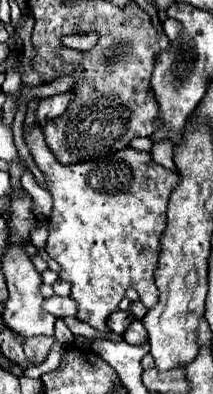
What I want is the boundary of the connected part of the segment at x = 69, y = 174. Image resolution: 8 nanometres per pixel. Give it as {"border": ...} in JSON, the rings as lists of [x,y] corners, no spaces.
{"border":[[[38,126],[24,127],[24,140],[36,166],[44,172],[48,192],[54,198],[54,208],[50,216],[50,236],[46,252],[54,258],[60,266],[60,278],[72,286],[72,300],[78,304],[76,318],[88,322],[92,328],[106,334],[106,338],[120,342],[122,336],[108,330],[106,320],[112,312],[118,310],[120,300],[126,296],[126,288],[134,288],[140,294],[140,300],[146,308],[152,308],[158,302],[158,288],[154,284],[154,270],[158,262],[158,244],[160,236],[166,228],[166,204],[170,192],[178,184],[178,174],[166,170],[164,166],[156,164],[150,152],[124,148],[108,156],[108,160],[98,162],[80,162],[62,166],[56,158],[48,152],[42,129]]]}

